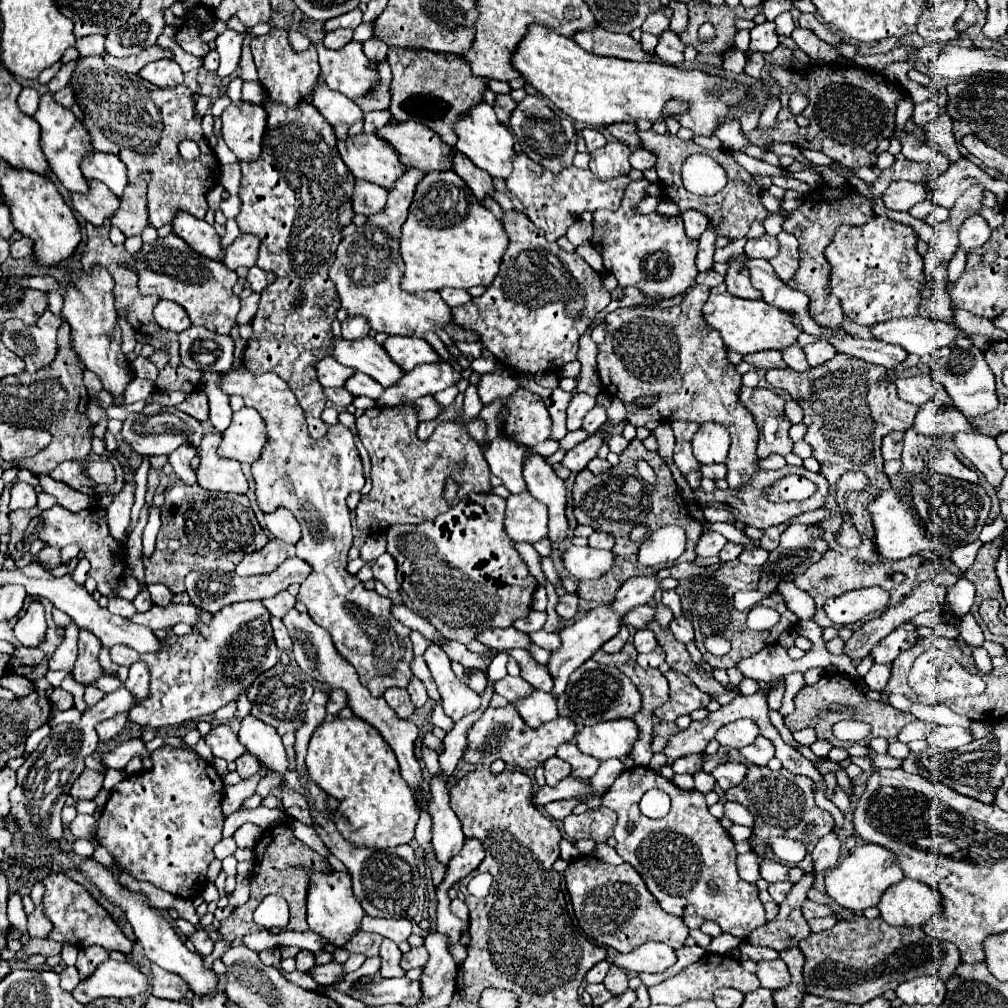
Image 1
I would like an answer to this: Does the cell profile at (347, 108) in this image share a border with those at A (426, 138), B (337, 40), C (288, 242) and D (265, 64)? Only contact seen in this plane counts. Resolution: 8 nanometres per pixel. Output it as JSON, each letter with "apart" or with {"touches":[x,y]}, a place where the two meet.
{"A":"apart","B":"apart","C":{"touches":[319,112]},"D":{"touches":[312,91]}}

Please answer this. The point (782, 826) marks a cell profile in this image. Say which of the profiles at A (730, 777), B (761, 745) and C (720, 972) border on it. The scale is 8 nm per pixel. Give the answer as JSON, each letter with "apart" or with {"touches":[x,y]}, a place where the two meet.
{"A":{"touches":[741,781]},"B":{"touches":[756,764]},"C":"apart"}

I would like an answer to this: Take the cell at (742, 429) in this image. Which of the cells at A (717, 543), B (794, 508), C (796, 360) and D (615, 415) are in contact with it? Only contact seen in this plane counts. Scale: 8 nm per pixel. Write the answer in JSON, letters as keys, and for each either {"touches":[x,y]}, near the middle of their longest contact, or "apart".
{"A":"apart","B":{"touches":[746,482]},"C":"apart","D":{"touches":[623,404]}}

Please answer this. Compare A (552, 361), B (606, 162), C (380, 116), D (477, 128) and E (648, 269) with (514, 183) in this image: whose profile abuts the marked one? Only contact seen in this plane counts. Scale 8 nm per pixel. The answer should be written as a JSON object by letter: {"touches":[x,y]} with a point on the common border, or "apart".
{"A":{"touches":[539,228]},"B":{"touches":[603,179]},"C":"apart","D":{"touches":[512,166]},"E":{"touches":[620,202]}}

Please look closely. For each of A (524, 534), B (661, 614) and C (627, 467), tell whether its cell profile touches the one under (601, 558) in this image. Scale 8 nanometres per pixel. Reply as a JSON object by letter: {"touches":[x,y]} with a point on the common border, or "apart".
{"A":"apart","B":"apart","C":{"touches":[603,573]}}

